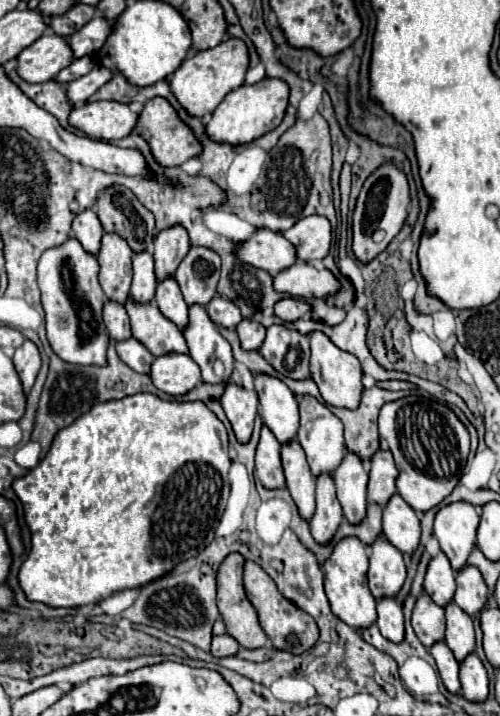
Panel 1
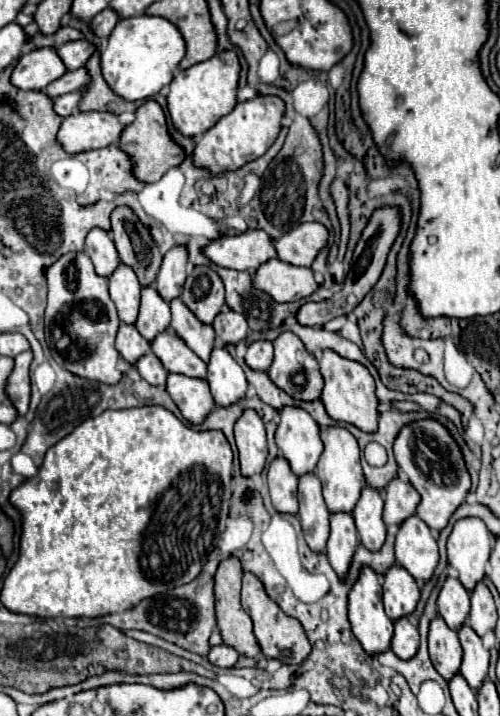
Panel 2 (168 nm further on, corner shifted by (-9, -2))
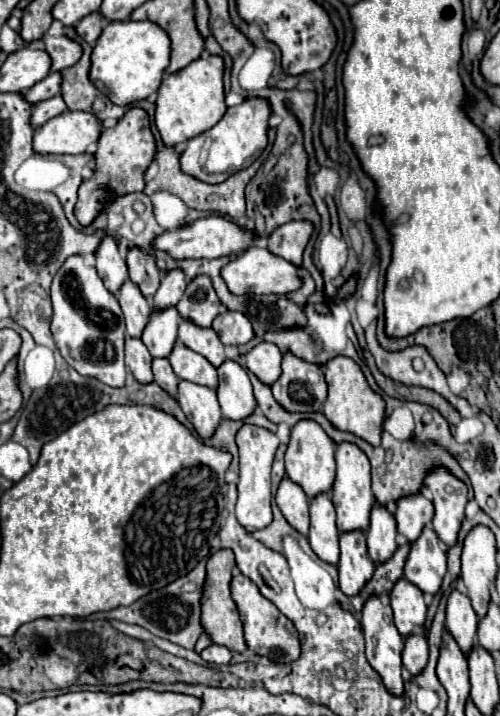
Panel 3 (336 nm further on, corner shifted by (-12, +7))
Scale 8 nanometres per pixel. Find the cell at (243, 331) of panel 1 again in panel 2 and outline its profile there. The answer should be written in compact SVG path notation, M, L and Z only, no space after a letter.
M253 341L247 349L245 361L251 369L267 371L269 363L273 361L273 343L271 341Z

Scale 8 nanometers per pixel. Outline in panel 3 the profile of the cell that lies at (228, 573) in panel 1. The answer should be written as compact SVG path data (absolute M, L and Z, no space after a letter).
M218 550L216 554L212 554L208 558L208 564L206 564L206 582L208 582L208 586L204 586L204 594L202 594L202 600L200 600L200 606L202 606L200 624L202 624L204 632L212 638L212 644L226 646L232 652L244 652L246 646L244 646L240 616L236 614L236 604L232 602L230 590L228 590L234 566L236 566L236 560L234 560L232 550Z

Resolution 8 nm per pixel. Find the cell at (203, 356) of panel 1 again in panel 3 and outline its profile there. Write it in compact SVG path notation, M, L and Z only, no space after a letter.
M228 360L218 368L218 376L218 402L222 406L222 416L226 420L246 420L256 408L246 370L240 364Z

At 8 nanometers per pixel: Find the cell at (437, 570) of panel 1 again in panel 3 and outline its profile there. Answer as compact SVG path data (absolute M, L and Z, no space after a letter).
M454 590L448 598L446 630L452 634L464 656L468 656L474 650L478 618L472 610L472 604L468 602L468 596L460 594L458 590Z

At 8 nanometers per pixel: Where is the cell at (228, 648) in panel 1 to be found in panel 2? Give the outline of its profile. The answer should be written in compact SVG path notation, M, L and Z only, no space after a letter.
M217 645L217 647L211 647L207 659L217 665L217 667L233 667L239 659L239 653L231 647L231 645Z

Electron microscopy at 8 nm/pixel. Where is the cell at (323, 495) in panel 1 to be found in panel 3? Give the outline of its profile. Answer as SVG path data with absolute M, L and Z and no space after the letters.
M356 530L352 534L340 534L340 590L346 596L358 596L366 582L374 576L374 564L366 552L366 536Z

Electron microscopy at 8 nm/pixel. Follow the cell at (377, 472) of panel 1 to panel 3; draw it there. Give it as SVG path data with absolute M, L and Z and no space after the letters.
M422 494L408 496L404 498L404 502L396 504L398 532L408 542L414 542L422 534L424 526L432 520L432 516L434 516L434 506Z

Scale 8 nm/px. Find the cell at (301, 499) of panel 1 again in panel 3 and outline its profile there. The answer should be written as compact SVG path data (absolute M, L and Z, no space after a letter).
M320 494L320 498L314 498L310 502L308 542L320 560L334 566L338 564L338 558L340 558L338 536L340 534L336 528L336 512L334 512L332 500L326 494Z

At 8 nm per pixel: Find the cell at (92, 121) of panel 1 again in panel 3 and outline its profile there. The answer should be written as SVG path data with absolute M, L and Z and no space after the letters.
M62 112L56 118L48 120L44 126L34 130L34 140L32 140L32 148L36 154L84 154L84 152L92 152L92 148L96 146L96 138L100 138L100 126L102 122L94 116L94 114L84 114L84 112Z

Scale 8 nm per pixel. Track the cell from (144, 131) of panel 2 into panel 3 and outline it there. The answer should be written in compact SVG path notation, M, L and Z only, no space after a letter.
M130 108L122 120L110 130L104 130L98 138L98 150L94 152L94 176L84 180L78 188L78 202L74 216L82 226L90 226L94 218L118 196L144 190L144 172L154 160L156 144L148 126L148 114L142 108Z

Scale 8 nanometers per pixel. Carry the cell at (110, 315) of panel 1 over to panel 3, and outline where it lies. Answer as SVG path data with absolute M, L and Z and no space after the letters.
M126 338L126 366L140 384L150 384L154 380L150 368L152 356L148 354L144 342L138 338Z

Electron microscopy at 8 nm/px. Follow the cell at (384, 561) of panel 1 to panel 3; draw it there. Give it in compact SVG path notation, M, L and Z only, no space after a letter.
M398 580L390 592L390 604L394 610L394 624L402 638L412 636L416 626L426 622L426 604L424 594L412 586L408 580Z

